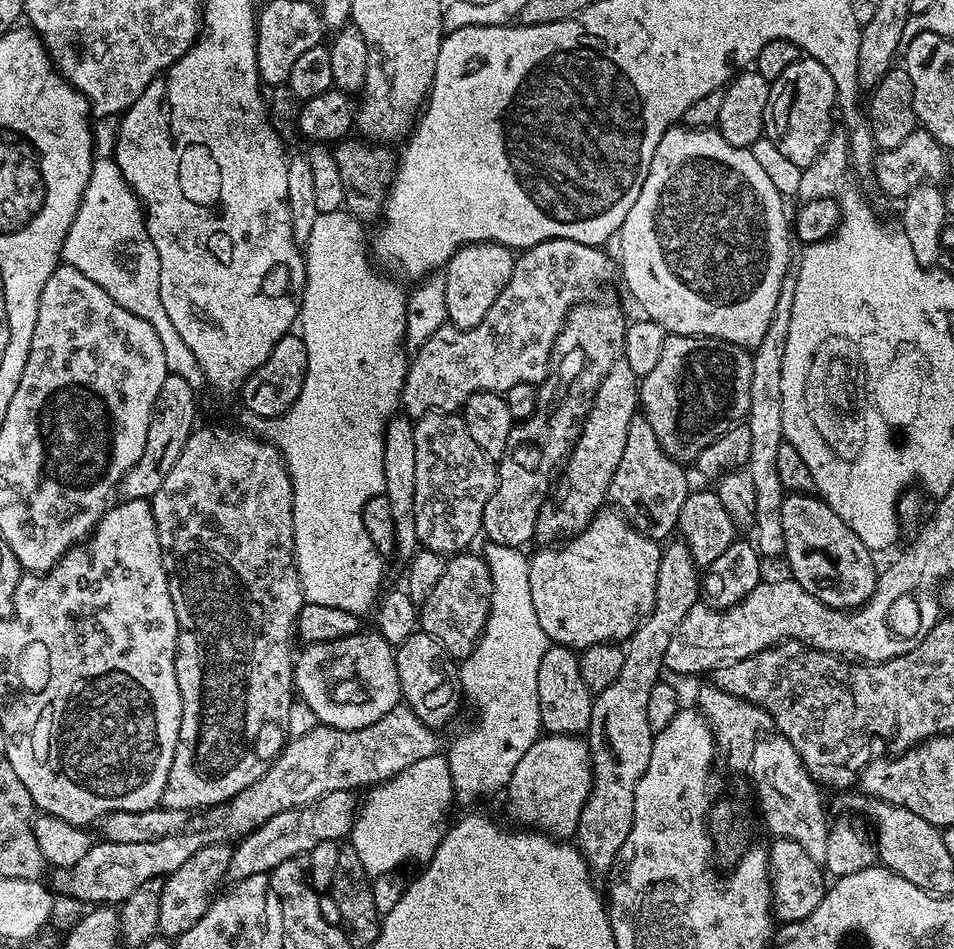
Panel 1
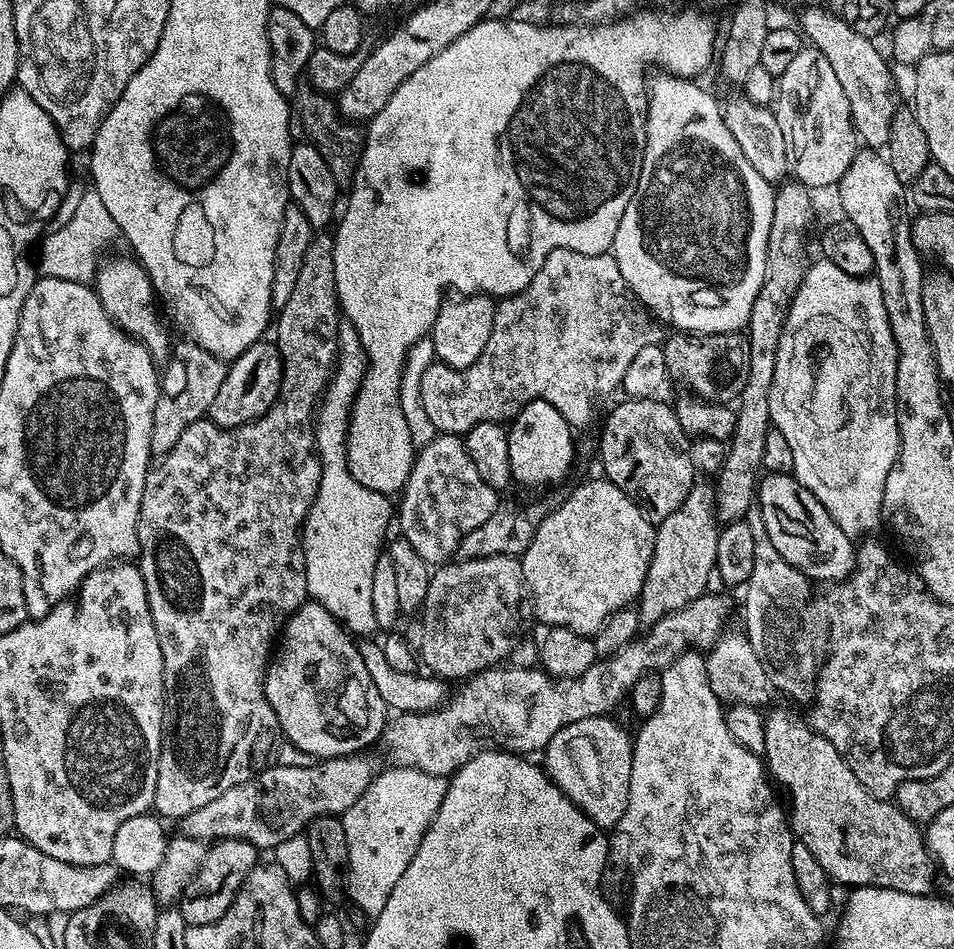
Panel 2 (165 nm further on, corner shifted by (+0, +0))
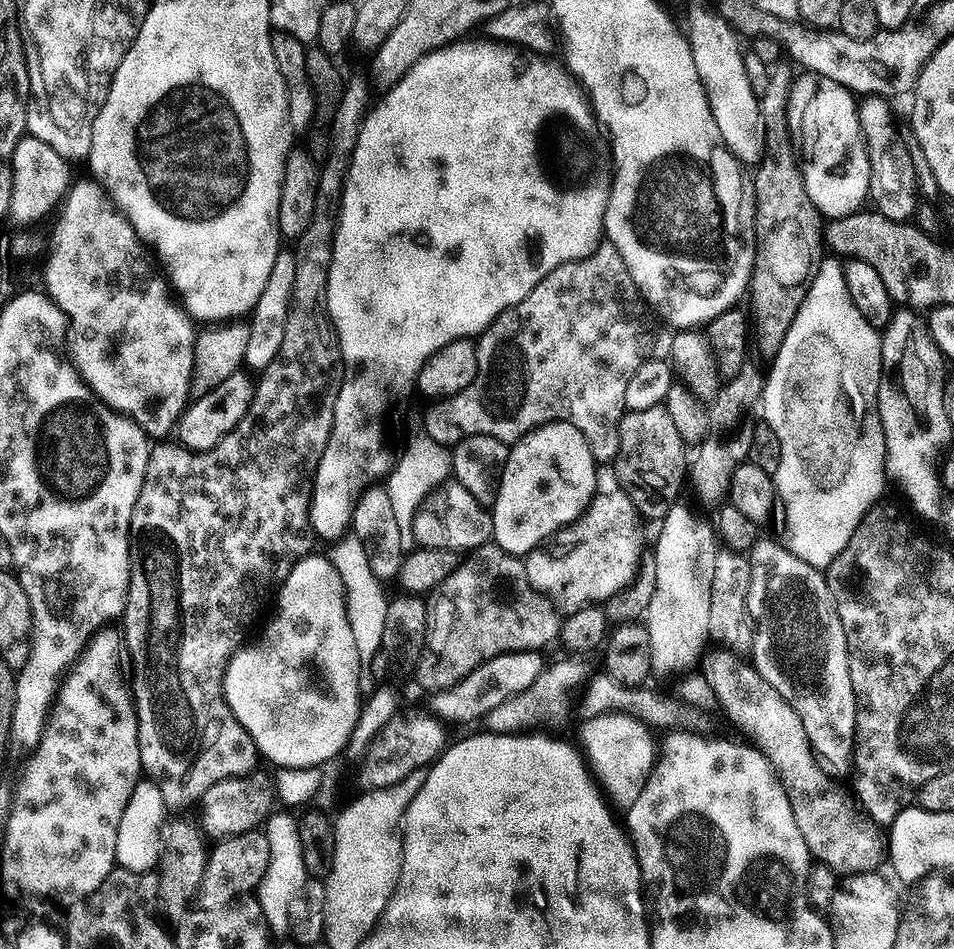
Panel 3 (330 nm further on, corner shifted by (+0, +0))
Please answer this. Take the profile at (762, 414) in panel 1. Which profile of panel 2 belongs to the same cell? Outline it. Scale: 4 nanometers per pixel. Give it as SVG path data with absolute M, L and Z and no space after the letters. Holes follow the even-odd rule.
M759 507L751 508L746 519L754 534L754 570L750 570L750 578L743 589L743 631L747 632L750 638L750 646L754 646L754 654L758 654L762 666L766 666L766 674L773 689L777 693L785 692L792 700L807 701L816 691L816 676L820 672L820 665L826 659L826 628L816 621L816 616L812 613L813 581L794 566L790 566L790 562L786 562L782 554L778 554L774 542L770 542L766 534L766 522L762 522Z

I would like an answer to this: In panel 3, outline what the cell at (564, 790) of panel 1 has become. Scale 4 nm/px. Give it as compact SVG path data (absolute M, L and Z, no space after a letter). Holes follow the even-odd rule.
M603 713L590 716L580 728L582 755L605 797L617 809L627 810L634 806L634 798L642 794L644 777L652 773L654 763L653 733L642 721L629 719L622 713Z

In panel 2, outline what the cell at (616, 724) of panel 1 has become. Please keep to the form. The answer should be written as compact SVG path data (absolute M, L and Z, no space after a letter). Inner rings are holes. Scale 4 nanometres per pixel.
M693 483L682 506L656 528L654 554L646 582L640 591L638 611L644 626L656 624L666 614L677 612L709 591L708 579L716 570L716 547L721 525L716 518L716 489L711 483Z

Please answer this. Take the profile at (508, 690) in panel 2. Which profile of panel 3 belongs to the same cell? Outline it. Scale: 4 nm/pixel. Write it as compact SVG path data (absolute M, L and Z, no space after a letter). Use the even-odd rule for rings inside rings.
M568 658L572 660L556 660L549 663L518 694L506 698L506 702L501 702L499 706L494 706L490 714L486 717L486 728L490 732L501 734L528 734L533 730L556 730L560 728L572 716L572 699L576 696L576 691L583 689L590 680L588 668L583 664L583 659Z

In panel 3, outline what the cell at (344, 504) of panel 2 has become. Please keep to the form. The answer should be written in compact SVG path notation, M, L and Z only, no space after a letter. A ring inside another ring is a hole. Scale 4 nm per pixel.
M344 534L331 545L330 559L334 570L338 570L338 578L342 578L346 614L350 622L350 630L354 634L354 646L358 646L358 658L361 665L370 666L374 662L374 654L382 650L382 630L386 627L386 606L390 599L384 593L385 585L370 570L364 541L351 534Z

